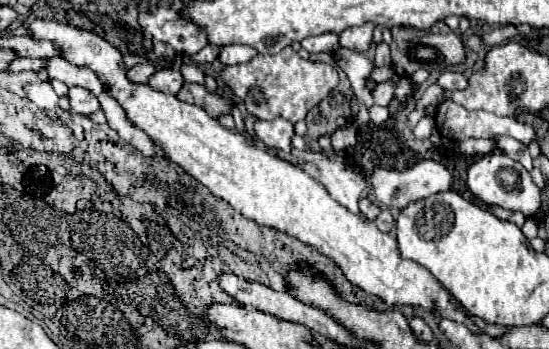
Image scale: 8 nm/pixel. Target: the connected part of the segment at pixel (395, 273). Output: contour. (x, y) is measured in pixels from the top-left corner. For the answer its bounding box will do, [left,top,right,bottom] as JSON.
[29,19,481,333]

